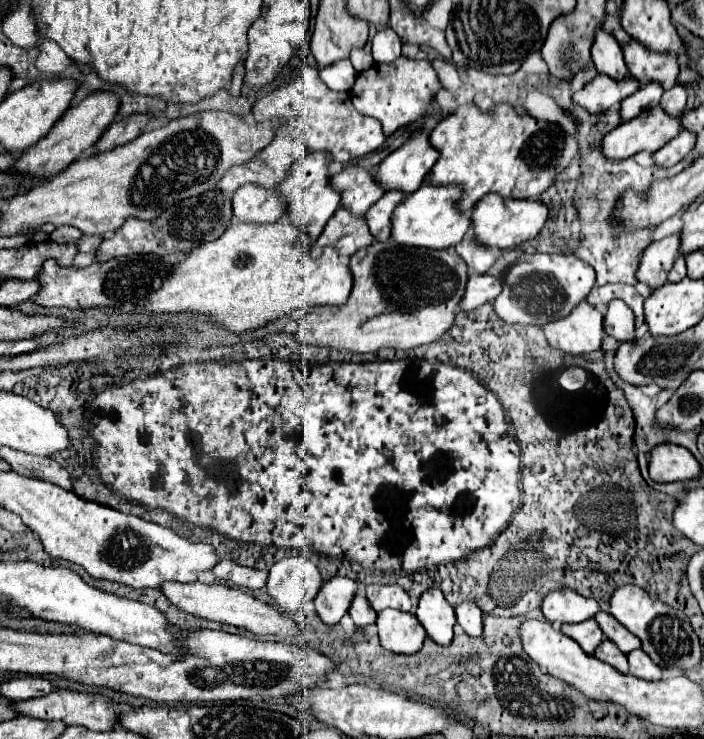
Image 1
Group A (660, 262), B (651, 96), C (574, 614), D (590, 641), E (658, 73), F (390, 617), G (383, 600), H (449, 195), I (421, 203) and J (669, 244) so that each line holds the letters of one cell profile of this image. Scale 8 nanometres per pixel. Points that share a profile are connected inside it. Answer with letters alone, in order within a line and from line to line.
A J
B
C
D
E
F
G
H I

